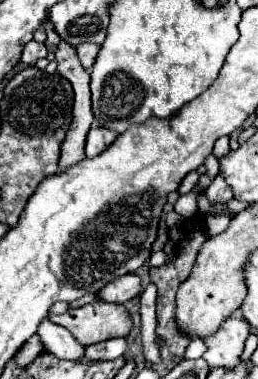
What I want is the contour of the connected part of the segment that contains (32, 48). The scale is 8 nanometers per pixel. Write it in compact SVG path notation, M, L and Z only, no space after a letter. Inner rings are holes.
M28 41L26 45L24 45L24 51L22 51L22 63L26 63L26 65L34 65L34 61L36 59L40 59L40 57L46 57L48 55L48 51L46 51L46 47L42 45L42 43L38 43L38 41Z

